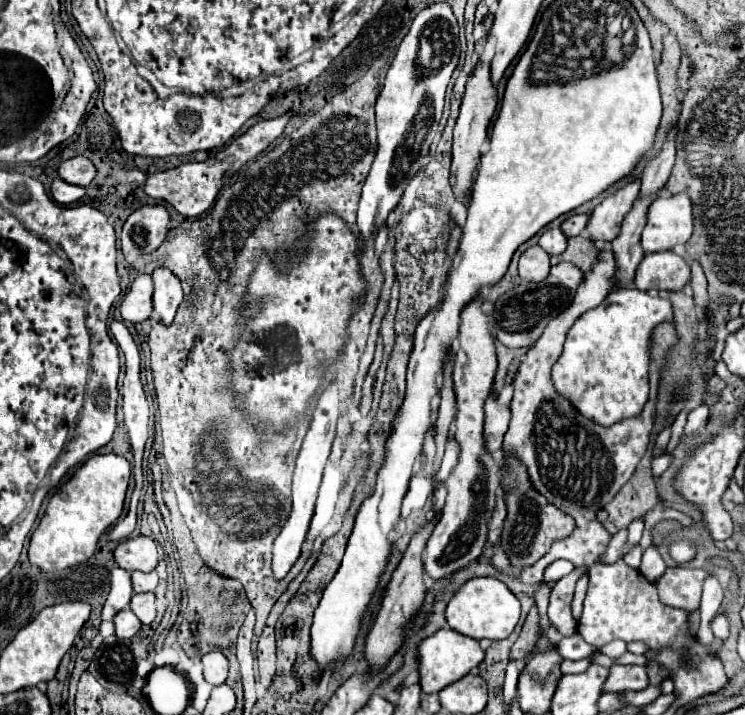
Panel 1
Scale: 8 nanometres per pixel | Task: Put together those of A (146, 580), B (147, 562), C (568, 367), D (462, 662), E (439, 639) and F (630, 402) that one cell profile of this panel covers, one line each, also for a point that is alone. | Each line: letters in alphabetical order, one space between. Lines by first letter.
A
B
C F
D E

